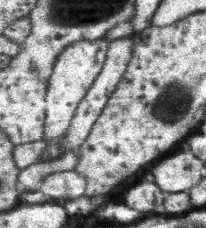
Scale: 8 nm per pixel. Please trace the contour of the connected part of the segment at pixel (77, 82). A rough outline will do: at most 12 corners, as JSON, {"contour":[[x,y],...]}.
{"contour":[[110,40],[58,55],[46,92],[41,163],[66,154],[63,136],[107,58]]}

